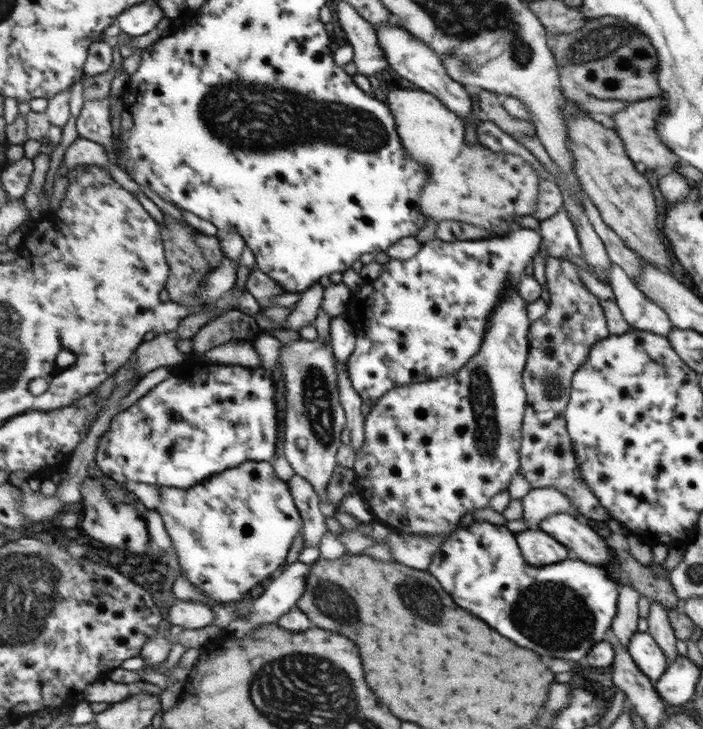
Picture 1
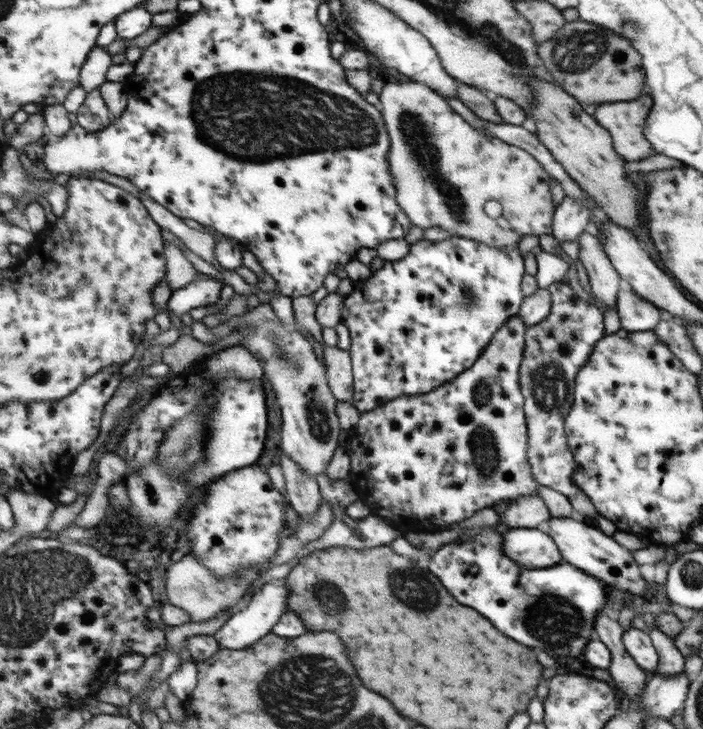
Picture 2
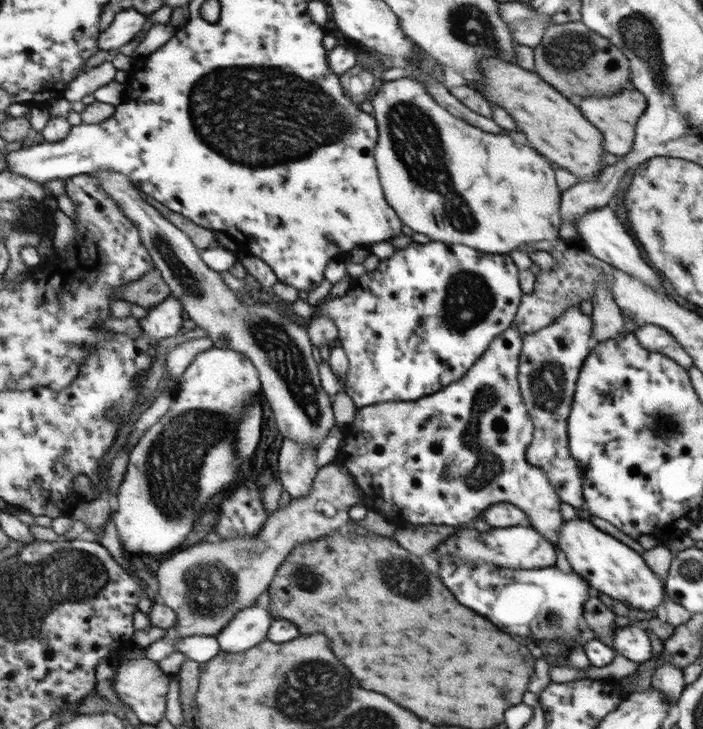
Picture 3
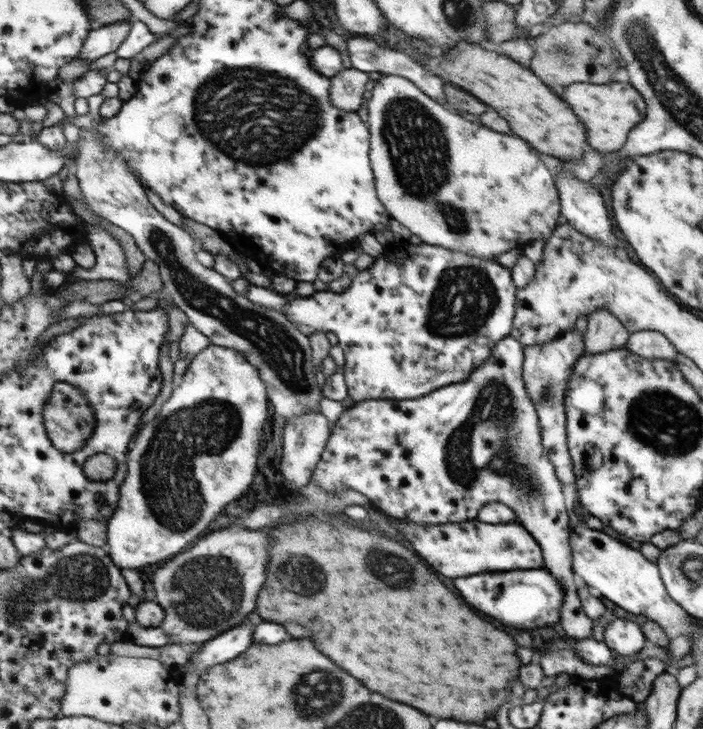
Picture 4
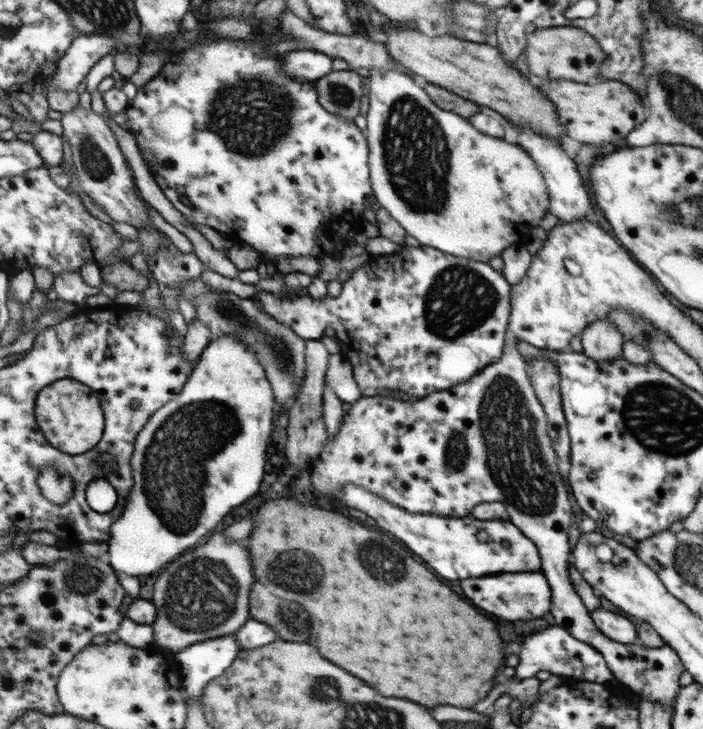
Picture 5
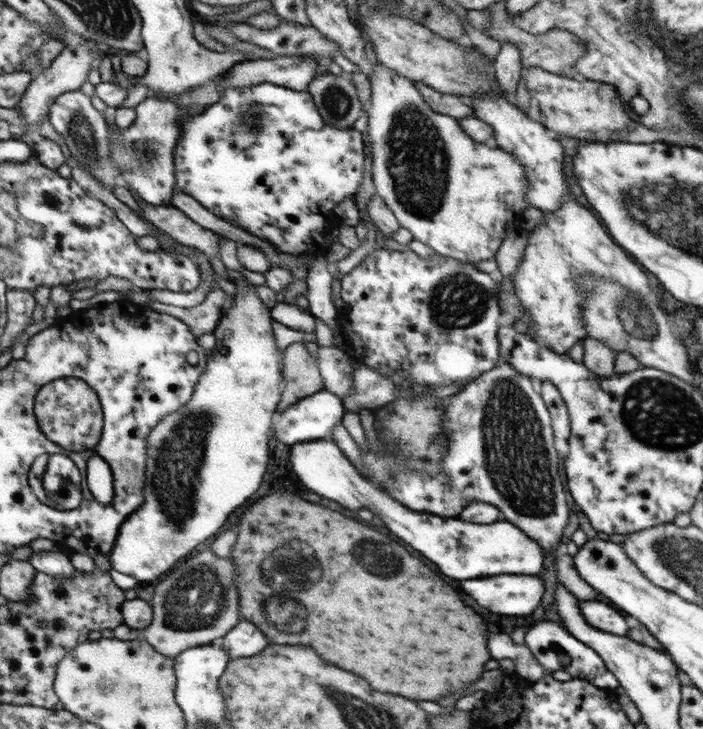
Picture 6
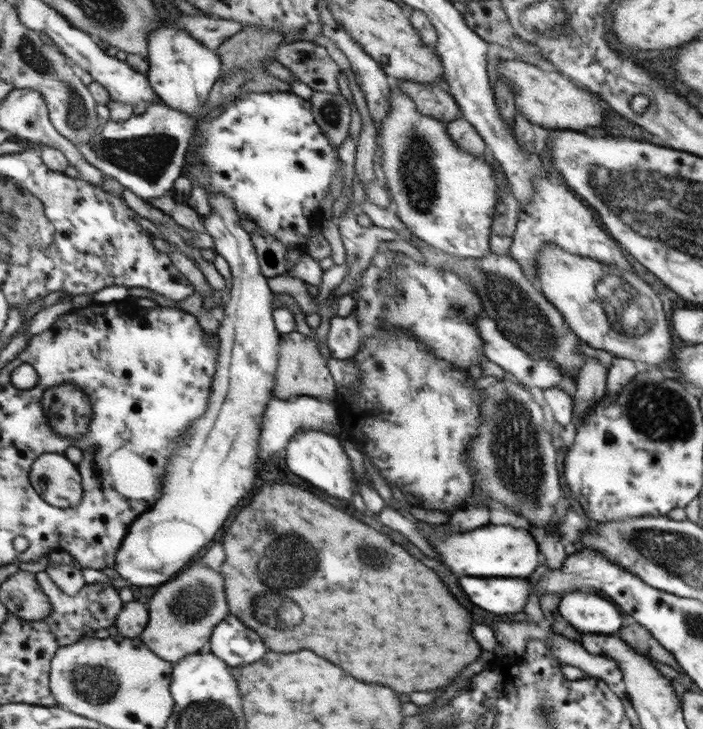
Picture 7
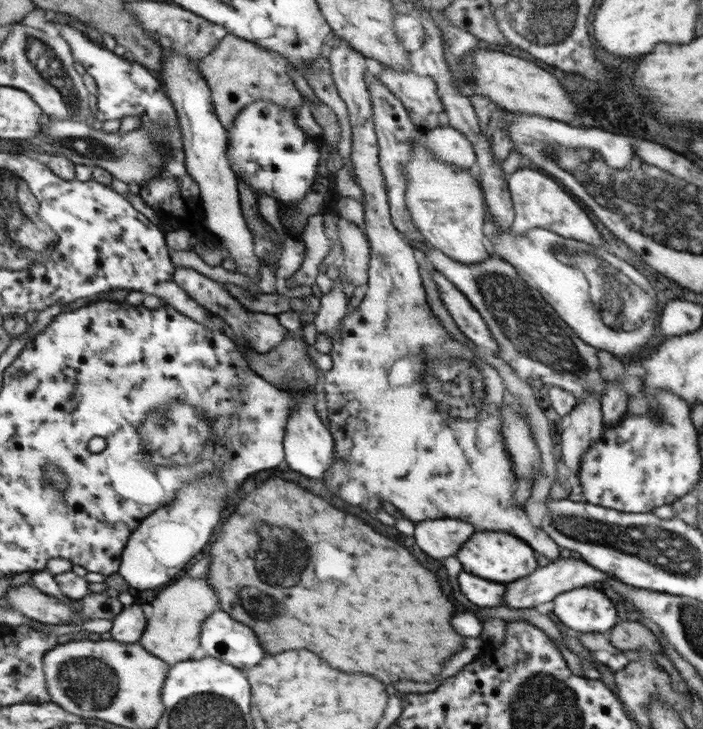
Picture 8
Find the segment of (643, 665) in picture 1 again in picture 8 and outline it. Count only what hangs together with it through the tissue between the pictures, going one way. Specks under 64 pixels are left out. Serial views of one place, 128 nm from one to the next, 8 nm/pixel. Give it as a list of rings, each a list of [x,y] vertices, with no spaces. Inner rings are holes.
[[[577,588],[557,594],[552,600],[552,614],[575,632],[609,632],[617,622],[615,608],[601,590]]]

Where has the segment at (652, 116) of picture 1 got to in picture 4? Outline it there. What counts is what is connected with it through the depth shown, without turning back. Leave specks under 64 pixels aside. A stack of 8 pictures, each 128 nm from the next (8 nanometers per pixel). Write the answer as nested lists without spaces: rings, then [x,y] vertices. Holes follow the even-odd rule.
[[[613,81],[607,84],[575,83],[569,86],[563,86],[561,94],[558,95],[569,104],[570,109],[584,124],[586,128],[585,144],[591,146],[593,150],[599,153],[615,153],[624,147],[628,138],[627,135],[644,118],[645,110],[647,110],[647,103],[644,97],[628,82]]]

